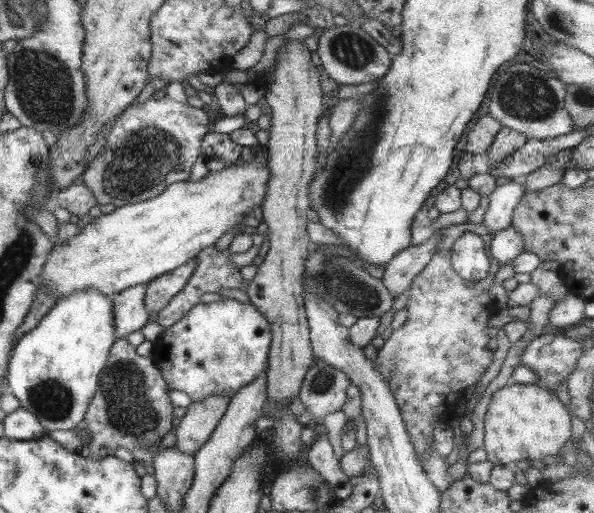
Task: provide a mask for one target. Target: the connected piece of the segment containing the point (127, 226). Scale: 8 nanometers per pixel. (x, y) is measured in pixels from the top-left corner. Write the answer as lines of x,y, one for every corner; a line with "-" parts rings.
257,147
246,154
243,165
239,162
196,182
173,182
155,198
128,204
109,215
102,215
66,243
54,240
54,249
49,254
40,277
40,288
51,290
57,301
83,288
92,287
111,297
130,287
147,284
156,277
185,265
203,249
215,246
221,235
239,229
245,216
251,216
255,208
262,208
269,178
268,155
265,148

